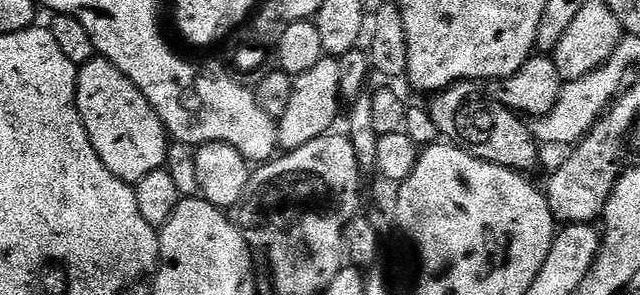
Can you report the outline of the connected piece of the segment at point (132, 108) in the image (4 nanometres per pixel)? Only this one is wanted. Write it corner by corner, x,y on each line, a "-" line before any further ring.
96,56
88,64
81,66
78,71
76,105
88,132
88,140
92,140
92,148
96,148
104,168
108,168
112,176
137,184
144,180
144,176
148,176
148,172
156,172
166,166
168,135
165,124
160,120
160,116
156,116
152,104
148,104
144,92
140,92
140,88
136,88
136,84
132,84
132,80
128,80
128,76
124,76
124,72
117,70
108,59

